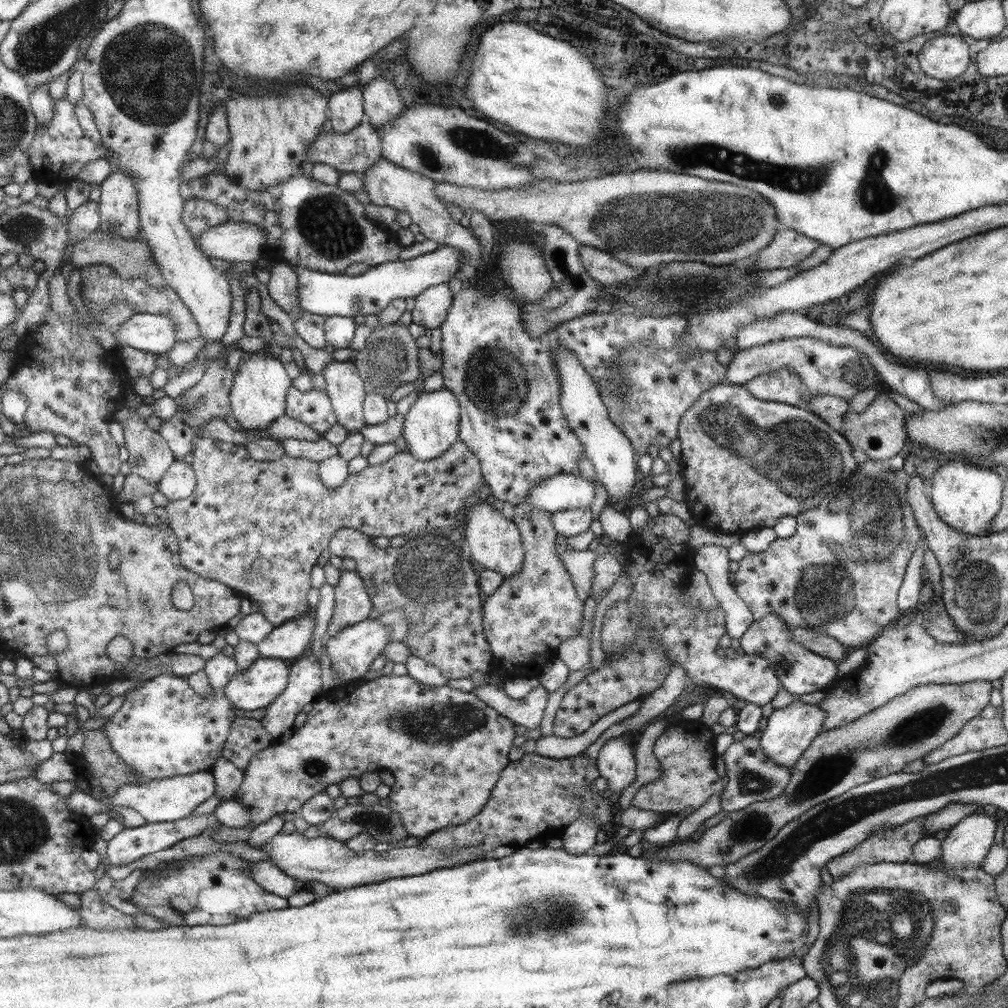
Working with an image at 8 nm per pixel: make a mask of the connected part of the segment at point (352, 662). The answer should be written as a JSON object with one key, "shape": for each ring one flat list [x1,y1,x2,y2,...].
{"shape":[[364,619,361,623,353,624,327,639,325,649,328,653,328,659,330,659,332,670,341,678,342,684,362,681,374,660,382,654,385,646,389,644,390,630,377,623,376,620]]}

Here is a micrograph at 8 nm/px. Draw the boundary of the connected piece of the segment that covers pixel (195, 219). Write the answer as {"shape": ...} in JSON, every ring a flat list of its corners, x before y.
{"shape":[[190,198,182,209,181,221,189,229,190,236,198,238,203,232,215,226,228,223,229,212,206,199]]}

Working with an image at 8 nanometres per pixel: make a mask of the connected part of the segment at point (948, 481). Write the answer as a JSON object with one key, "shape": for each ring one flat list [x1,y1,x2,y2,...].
{"shape":[[952,460,942,463,933,473,930,481,933,492,933,503,938,516,950,528,964,532,968,536,982,538,990,534,989,528,1000,508,1000,498,1003,497,1002,480,996,472,972,466,964,460]]}

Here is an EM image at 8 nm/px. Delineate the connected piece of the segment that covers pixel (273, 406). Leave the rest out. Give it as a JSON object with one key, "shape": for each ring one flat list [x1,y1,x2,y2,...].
{"shape":[[244,353,241,356,238,369,233,378,233,388,230,391,232,414,243,429,261,429,273,423,284,414,286,408,286,392,292,386,292,380,287,372,279,353,272,356,267,353]]}

